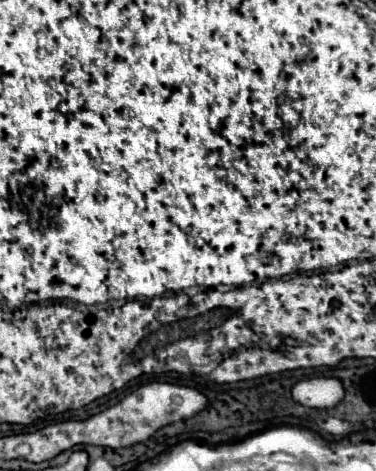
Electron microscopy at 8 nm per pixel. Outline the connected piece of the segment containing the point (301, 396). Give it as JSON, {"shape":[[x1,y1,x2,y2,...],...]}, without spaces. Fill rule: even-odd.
{"shape":[[312,378,294,384,292,398,308,408,330,410,342,402,342,384,336,378]]}

